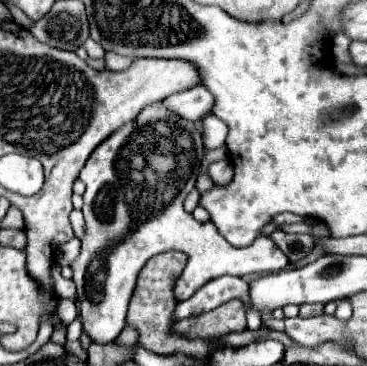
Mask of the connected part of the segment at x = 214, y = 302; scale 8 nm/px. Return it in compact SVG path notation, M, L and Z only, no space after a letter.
M238 276L214 278L208 284L204 284L192 298L178 302L172 318L176 322L184 320L184 318L194 318L194 316L200 316L204 312L210 312L210 310L226 304L232 298L240 298L245 305L248 304L250 302L249 285Z

